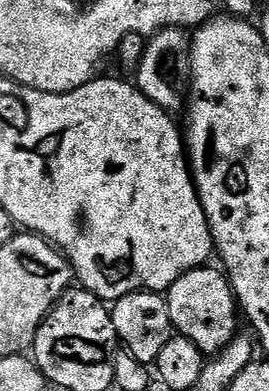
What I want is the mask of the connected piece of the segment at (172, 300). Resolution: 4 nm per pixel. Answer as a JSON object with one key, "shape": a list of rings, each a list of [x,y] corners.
{"shape":[[[200,267],[181,274],[165,293],[172,326],[197,346],[202,346],[203,341],[217,340],[219,333],[230,327],[235,313],[237,317],[237,302],[230,280],[218,268],[211,268]]]}

